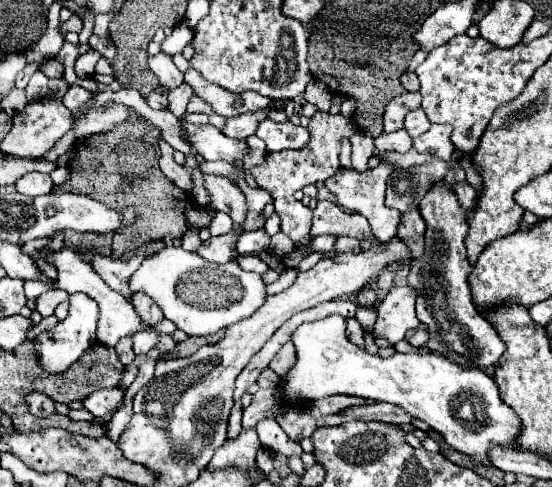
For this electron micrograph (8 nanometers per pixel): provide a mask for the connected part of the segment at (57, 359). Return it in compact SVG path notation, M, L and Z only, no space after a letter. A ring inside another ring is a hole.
M83 293L71 295L69 303L71 307L69 307L69 315L65 317L65 321L59 321L53 329L47 329L33 339L33 351L37 355L41 369L53 375L67 371L95 343L95 325L99 317L97 303L91 297L85 297Z

